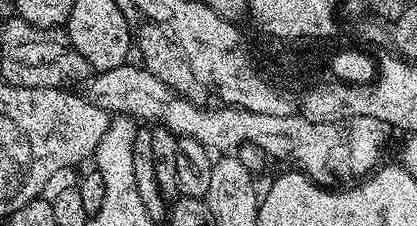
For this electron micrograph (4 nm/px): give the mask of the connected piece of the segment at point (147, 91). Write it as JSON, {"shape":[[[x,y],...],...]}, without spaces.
{"shape":[[[126,63],[102,73],[94,72],[84,82],[83,95],[95,103],[95,107],[103,107],[110,115],[128,115],[141,123],[157,121],[153,123],[160,123],[178,137],[195,139],[210,151],[236,151],[245,143],[255,143],[266,158],[290,161],[293,164],[290,166],[296,167],[322,187],[337,187],[370,176],[378,168],[382,160],[381,152],[391,134],[391,127],[387,123],[366,117],[315,123],[300,115],[255,115],[246,109],[232,107],[204,109],[204,104],[181,97],[174,89],[167,87],[167,83],[159,83],[151,71],[137,63]]]}

